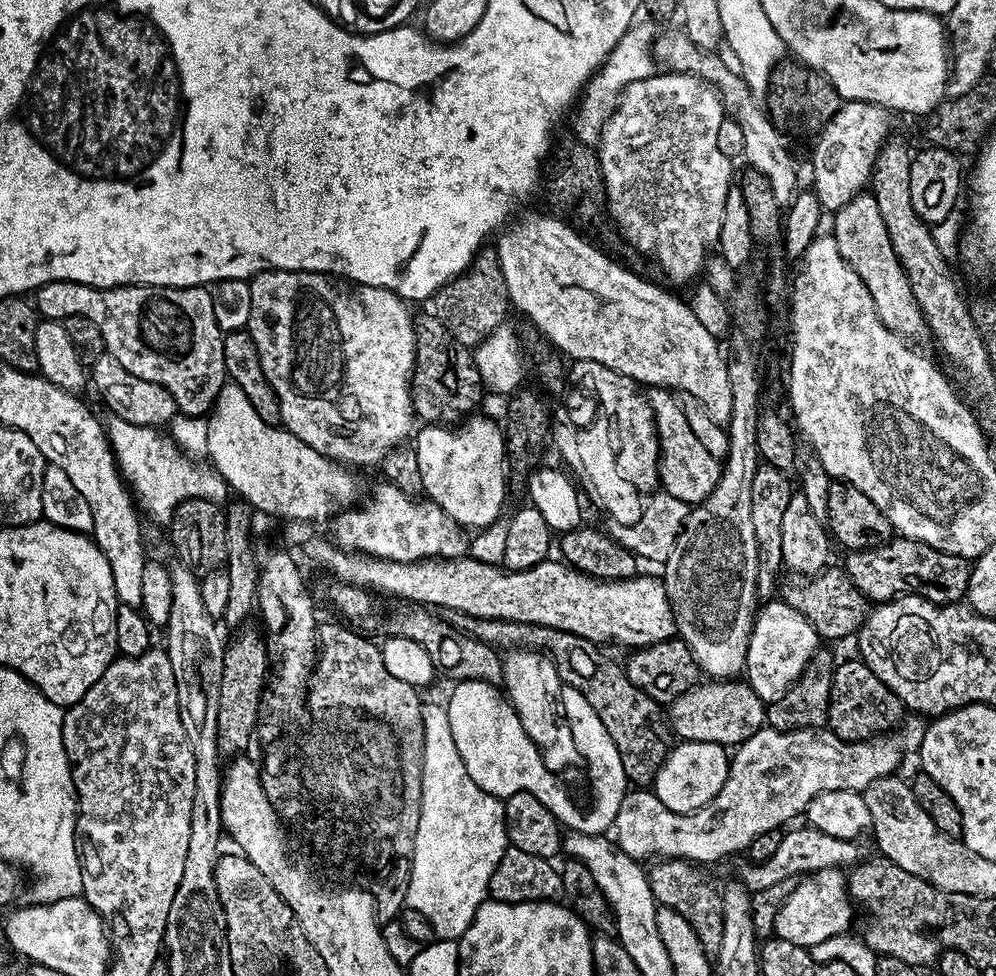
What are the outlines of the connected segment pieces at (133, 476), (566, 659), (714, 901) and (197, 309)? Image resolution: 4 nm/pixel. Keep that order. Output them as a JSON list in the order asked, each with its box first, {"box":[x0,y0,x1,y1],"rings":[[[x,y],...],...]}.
[{"box":[106,415,230,526],"rings":[[[111,415],[106,422],[109,443],[116,455],[117,467],[125,481],[131,486],[139,503],[160,526],[166,526],[173,518],[173,512],[184,501],[194,497],[222,504],[230,494],[228,484],[220,472],[206,462],[194,461],[167,435],[160,435],[157,427],[138,426]]]},{"box":[470,620,670,786],"rings":[[[476,620],[470,628],[476,639],[491,644],[497,650],[516,650],[525,640],[527,647],[549,656],[560,675],[561,685],[571,686],[590,702],[594,714],[606,726],[606,734],[618,746],[618,758],[622,758],[622,770],[636,786],[648,786],[656,779],[656,771],[662,766],[670,751],[669,725],[665,713],[657,701],[652,700],[634,682],[627,671],[620,668],[602,652],[601,645],[582,638],[578,634],[563,632],[557,628],[542,628],[538,624],[514,624],[507,620]]]},{"box":[647,858,722,954],"rings":[[[660,858],[655,861],[653,868],[647,869],[648,885],[654,894],[657,905],[674,910],[678,914],[682,914],[682,918],[686,918],[686,922],[690,922],[690,926],[694,930],[694,934],[698,938],[698,942],[703,946],[705,952],[715,954],[718,946],[722,942],[722,898],[718,888],[715,888],[710,881],[704,877],[705,870],[703,867],[697,866],[689,860]]]},{"box":[34,280,224,417],"rings":[[[55,280],[35,289],[34,307],[41,317],[63,318],[85,316],[102,330],[107,355],[114,357],[134,378],[146,378],[166,390],[176,403],[177,413],[186,416],[207,417],[211,413],[216,396],[224,389],[224,333],[220,331],[214,316],[214,305],[207,287],[154,288],[146,284],[129,284],[119,288],[95,288],[69,280]]]}]

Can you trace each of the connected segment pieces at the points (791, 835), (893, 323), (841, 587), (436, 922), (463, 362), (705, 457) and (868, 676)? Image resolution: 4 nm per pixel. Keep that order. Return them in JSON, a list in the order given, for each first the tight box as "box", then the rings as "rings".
[{"box":[739,826,862,893],"rings":[[[803,826],[804,828],[796,828],[793,832],[790,830],[784,832],[782,842],[778,842],[778,850],[774,850],[774,854],[770,854],[770,858],[759,862],[745,863],[745,868],[741,870],[739,879],[742,881],[749,893],[757,892],[758,890],[766,890],[766,886],[775,886],[777,882],[783,880],[796,880],[810,872],[817,872],[819,868],[830,868],[833,866],[855,866],[861,863],[862,855],[860,856],[860,844],[854,840],[843,840],[842,838],[830,838],[830,834],[822,834],[822,830],[811,826]]]},{"box":[830,194,925,338],"rings":[[[859,194],[837,210],[831,219],[830,234],[836,239],[842,258],[852,267],[854,274],[862,278],[866,290],[870,290],[880,321],[905,338],[925,335],[924,315],[914,298],[914,290],[910,290],[904,268],[898,262],[898,254],[894,254],[890,246],[890,234],[886,234],[886,222],[882,222],[876,199],[870,194]]]},{"box":[780,565,871,640],"rings":[[[831,565],[819,574],[800,580],[798,584],[781,587],[780,594],[785,604],[798,610],[814,626],[822,640],[838,640],[857,633],[871,611],[870,601],[853,584],[848,574],[839,565]]]},{"box":[406,703,509,941],"rings":[[[443,703],[424,704],[422,730],[422,810],[418,818],[418,834],[414,838],[412,873],[406,904],[407,907],[418,910],[418,914],[432,923],[437,938],[459,941],[488,896],[490,874],[494,874],[505,848],[509,847],[508,835],[504,829],[504,806],[501,797],[492,796],[482,790],[476,785],[474,778],[466,774],[462,754],[458,754],[458,746],[454,746],[454,734],[450,734],[450,718]]]},{"box":[412,314,482,422],"rings":[[[431,314],[417,315],[416,326],[416,367],[412,369],[412,410],[424,422],[454,422],[477,411],[482,385],[478,366],[475,364],[473,349],[466,344],[457,344],[456,340]]]},{"box":[647,387,721,506],"rings":[[[653,387],[647,397],[652,404],[657,438],[660,440],[659,483],[663,491],[689,506],[700,504],[720,480],[721,461],[710,454],[710,450],[702,446],[702,442],[698,442],[694,430],[690,430],[690,422],[686,422],[686,414],[682,414],[679,399],[667,387]]]},{"box":[827,658,905,740],"rings":[[[859,658],[844,660],[832,670],[832,685],[828,699],[827,727],[842,740],[870,740],[881,733],[890,733],[905,719],[904,703],[870,670],[870,666]]]}]

